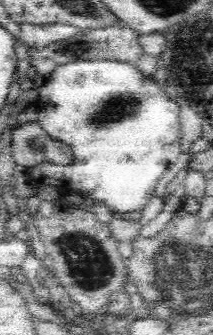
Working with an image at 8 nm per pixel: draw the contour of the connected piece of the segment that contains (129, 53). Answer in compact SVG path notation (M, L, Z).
M122 22L118 23L117 26L79 31L74 37L54 42L52 45L48 45L46 49L30 47L28 53L31 56L36 55L36 57L44 57L44 59L53 59L58 66L70 63L74 59L121 60L124 63L136 65L138 57L144 55L144 53L140 53L141 49L138 45L138 37L140 37L140 34L136 30L132 30L130 24Z

